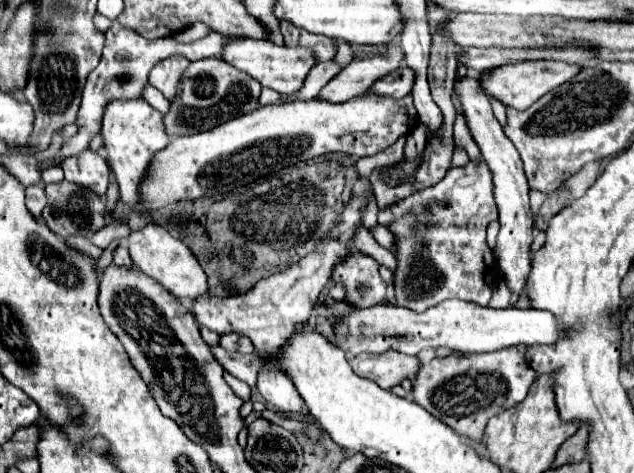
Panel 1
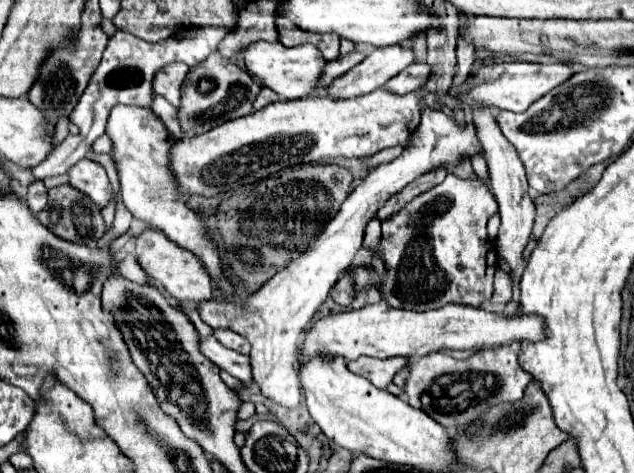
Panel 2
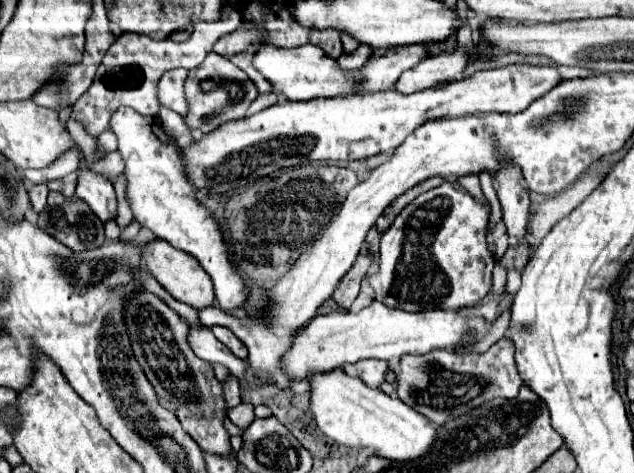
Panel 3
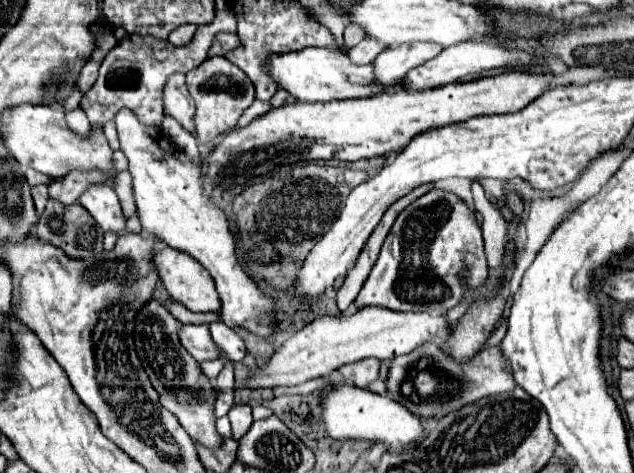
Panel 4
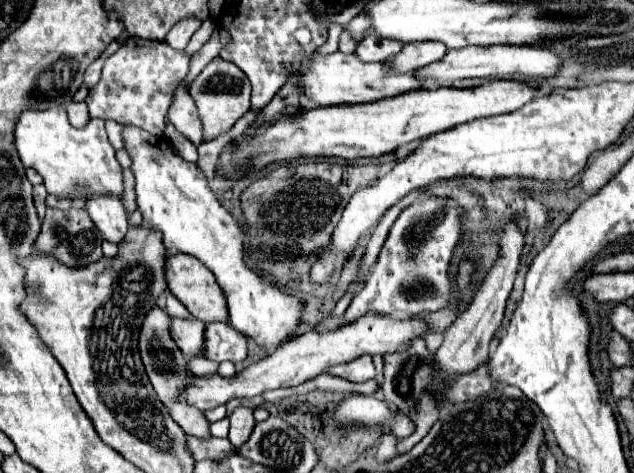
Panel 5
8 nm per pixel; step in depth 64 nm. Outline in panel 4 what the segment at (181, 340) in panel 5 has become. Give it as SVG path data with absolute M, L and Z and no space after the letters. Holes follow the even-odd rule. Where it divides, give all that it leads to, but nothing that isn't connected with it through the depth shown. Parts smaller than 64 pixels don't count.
M182 326L180 328L180 338L184 348L188 348L188 352L198 360L216 360L216 358L224 358L224 354L214 348L216 344L212 342L212 336L208 332L208 326Z

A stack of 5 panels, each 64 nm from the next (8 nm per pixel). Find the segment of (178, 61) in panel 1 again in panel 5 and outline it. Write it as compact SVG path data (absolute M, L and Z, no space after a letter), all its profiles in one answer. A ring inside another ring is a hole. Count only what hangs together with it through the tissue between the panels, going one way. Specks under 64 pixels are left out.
M184 82L178 84L178 88L172 94L172 104L168 108L168 120L184 134L188 140L192 140L196 146L202 142L200 136L200 118L196 112L196 104L192 96L188 94Z

